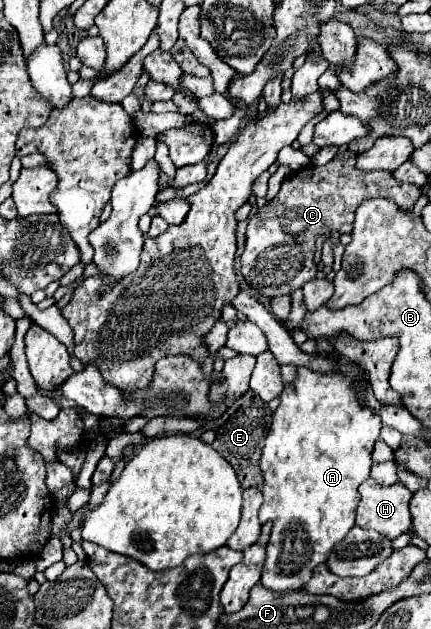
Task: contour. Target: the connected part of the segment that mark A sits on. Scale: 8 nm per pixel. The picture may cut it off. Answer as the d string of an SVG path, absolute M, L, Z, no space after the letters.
M346 364L342 366L342 370L338 370L336 376L322 376L318 372L312 372L308 368L298 368L298 378L294 384L288 384L282 394L280 394L280 406L276 408L274 416L272 416L272 426L270 426L270 432L266 436L266 444L264 444L264 450L262 450L262 458L260 458L260 468L262 468L262 474L264 474L264 504L260 508L260 520L270 520L274 526L272 526L272 534L270 534L270 540L268 540L268 548L266 548L266 564L264 564L264 570L262 570L262 578L260 578L260 584L268 590L274 590L274 592L296 592L296 590L302 590L304 584L310 580L314 568L318 564L324 564L326 562L326 556L330 556L330 548L334 548L336 542L344 540L344 536L350 532L350 528L354 526L354 518L356 518L356 508L358 508L358 486L368 478L370 474L370 466L372 466L372 448L374 448L374 442L378 440L380 436L380 428L382 428L382 422L378 420L378 416L368 410L368 406L364 404L364 400L360 398L360 394L354 392L354 388L350 388L356 372L360 372L360 366L354 366L354 364Z

